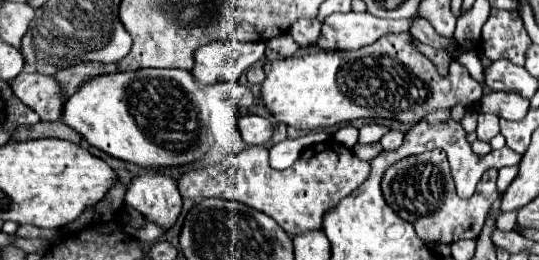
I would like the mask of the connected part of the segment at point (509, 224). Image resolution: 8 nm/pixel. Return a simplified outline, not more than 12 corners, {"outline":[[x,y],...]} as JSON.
{"outline":[[501,213],[497,229],[503,232],[514,230],[517,225],[515,213]]}

